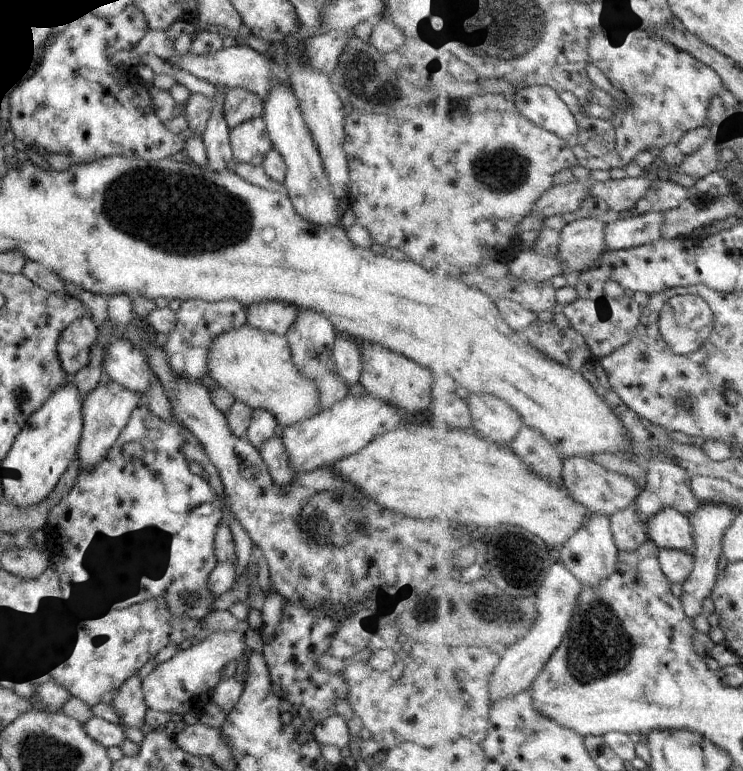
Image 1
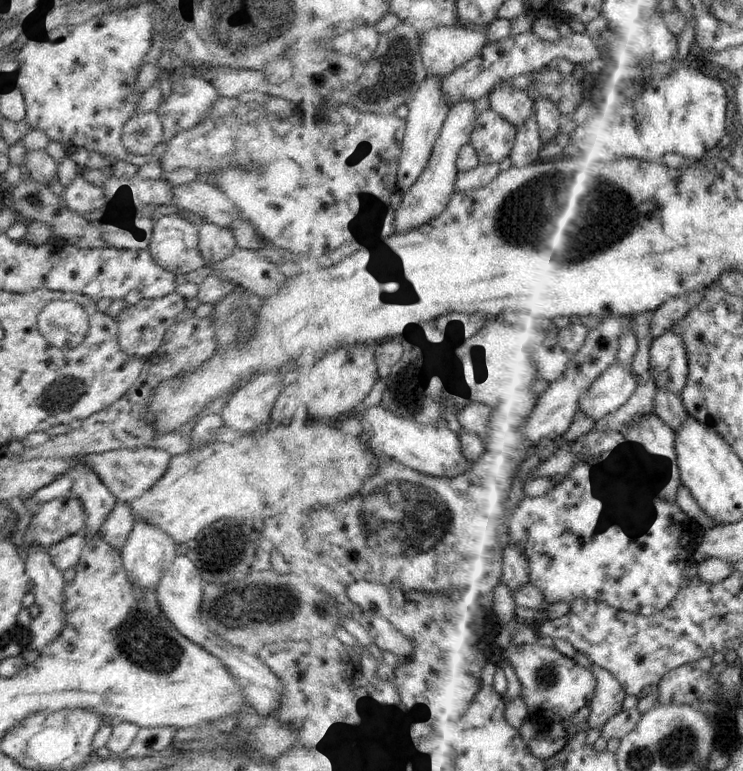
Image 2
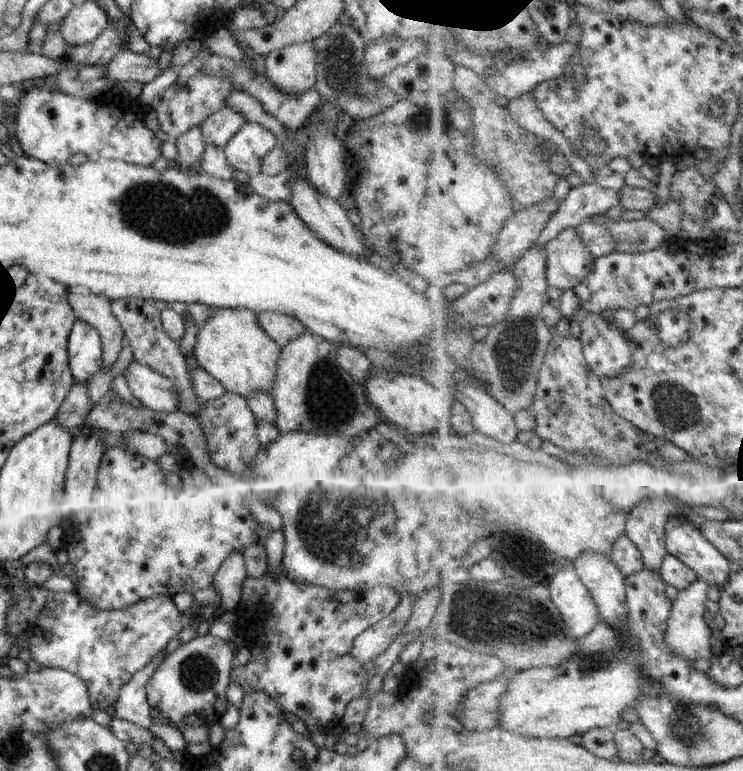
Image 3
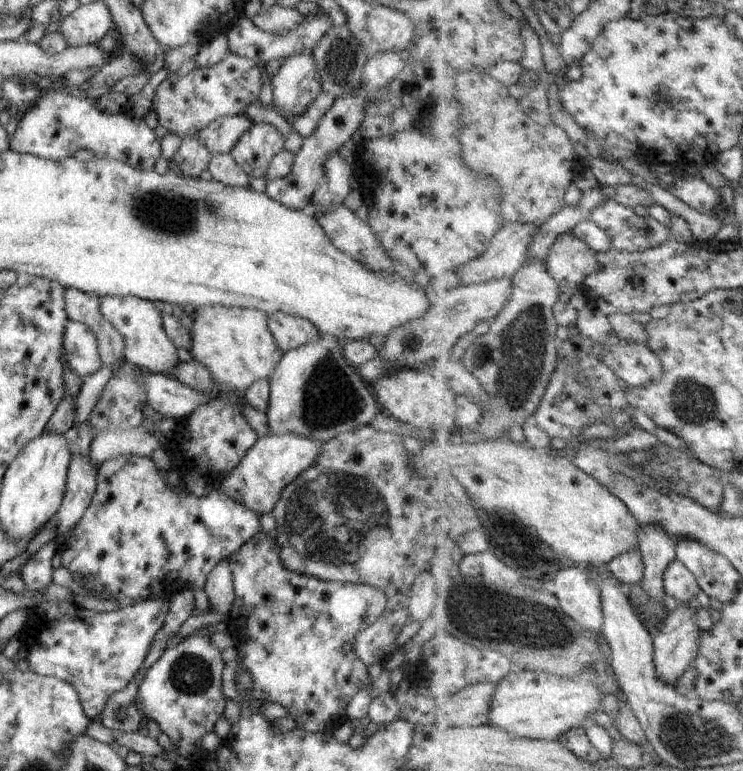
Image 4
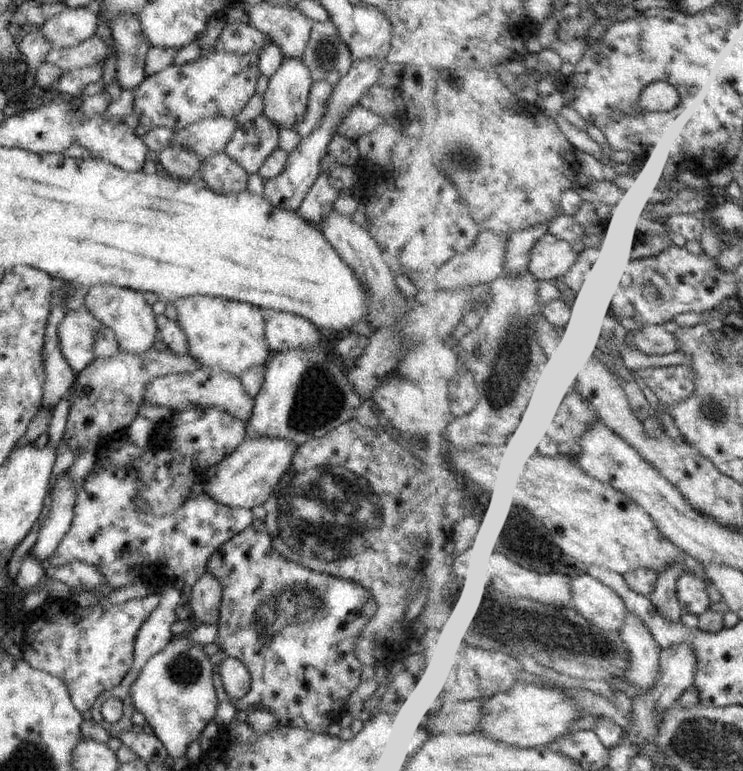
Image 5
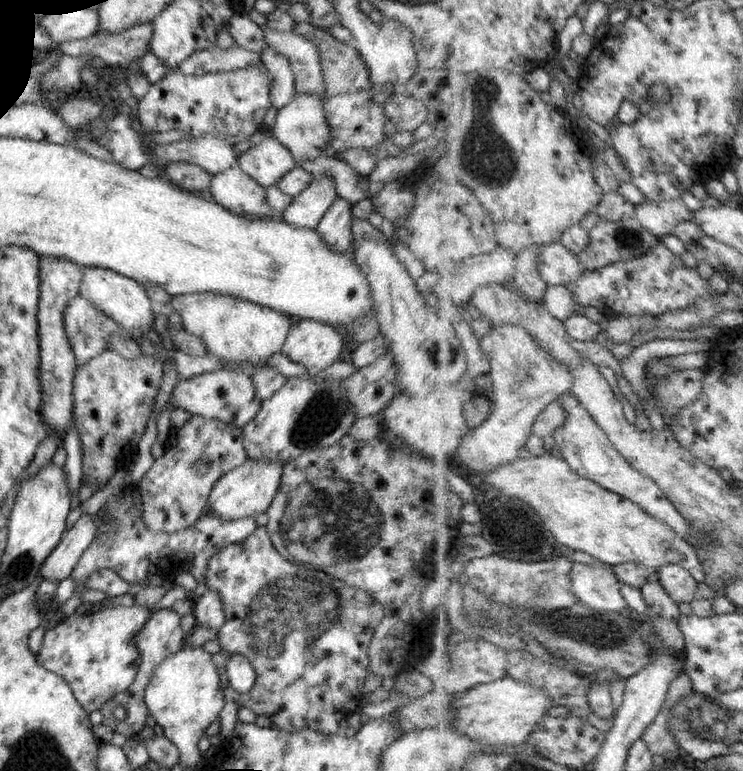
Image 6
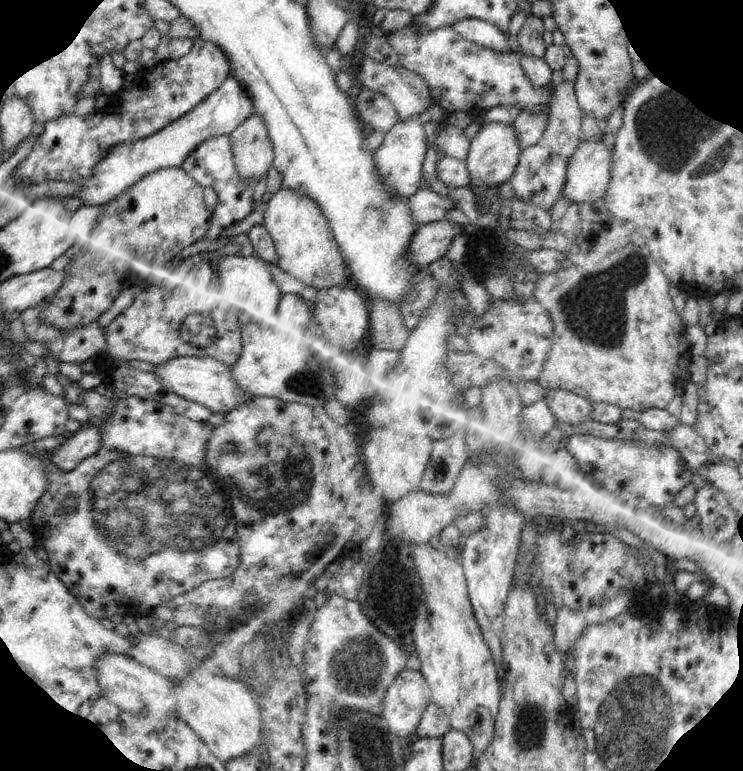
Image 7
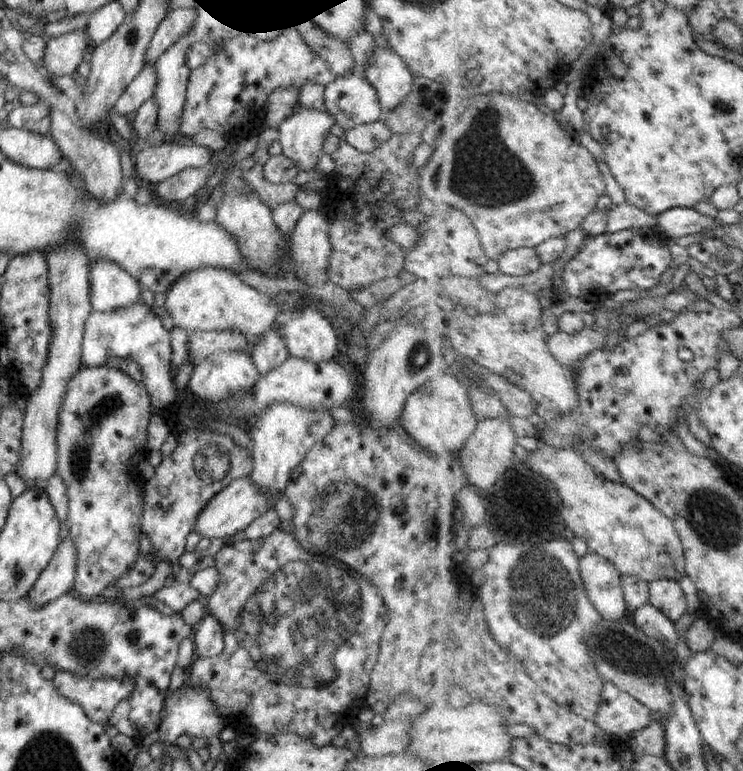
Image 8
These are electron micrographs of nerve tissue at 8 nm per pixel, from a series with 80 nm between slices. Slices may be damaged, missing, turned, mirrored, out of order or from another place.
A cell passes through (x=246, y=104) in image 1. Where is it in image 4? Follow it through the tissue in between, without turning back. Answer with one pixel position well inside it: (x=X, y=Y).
(x=219, y=137)

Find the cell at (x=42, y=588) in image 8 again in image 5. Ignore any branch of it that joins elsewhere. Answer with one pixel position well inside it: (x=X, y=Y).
(x=60, y=517)

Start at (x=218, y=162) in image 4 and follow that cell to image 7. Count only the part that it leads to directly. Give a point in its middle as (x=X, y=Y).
(x=398, y=158)

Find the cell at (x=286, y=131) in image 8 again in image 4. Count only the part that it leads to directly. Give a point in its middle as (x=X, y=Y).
(x=297, y=83)

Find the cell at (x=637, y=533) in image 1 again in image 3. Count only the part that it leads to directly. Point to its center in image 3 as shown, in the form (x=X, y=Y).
(x=628, y=558)

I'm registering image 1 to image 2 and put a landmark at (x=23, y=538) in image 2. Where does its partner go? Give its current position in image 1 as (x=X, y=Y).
(x=719, y=556)

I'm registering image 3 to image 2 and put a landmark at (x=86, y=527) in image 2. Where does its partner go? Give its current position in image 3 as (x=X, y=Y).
(x=654, y=544)

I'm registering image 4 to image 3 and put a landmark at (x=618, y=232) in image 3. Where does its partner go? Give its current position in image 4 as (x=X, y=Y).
(x=627, y=230)

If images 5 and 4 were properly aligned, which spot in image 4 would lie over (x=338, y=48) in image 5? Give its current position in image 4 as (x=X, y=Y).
(x=350, y=54)

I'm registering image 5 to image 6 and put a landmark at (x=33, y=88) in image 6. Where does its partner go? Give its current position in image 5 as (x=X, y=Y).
(x=25, y=101)

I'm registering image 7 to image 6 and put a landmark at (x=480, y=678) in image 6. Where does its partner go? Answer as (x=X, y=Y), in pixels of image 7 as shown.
(x=246, y=685)

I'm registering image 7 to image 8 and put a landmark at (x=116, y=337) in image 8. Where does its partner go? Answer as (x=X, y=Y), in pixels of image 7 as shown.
(x=224, y=171)

